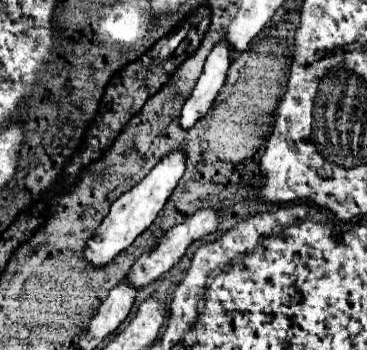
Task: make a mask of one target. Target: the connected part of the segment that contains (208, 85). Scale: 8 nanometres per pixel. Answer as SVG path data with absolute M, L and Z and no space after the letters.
M224 36L220 42L216 42L210 56L206 58L204 72L198 78L190 98L186 100L186 104L180 112L180 126L184 130L192 128L194 122L210 110L212 102L216 100L218 92L222 90L222 86L226 82L226 72L228 72L230 64L232 64L232 50L228 50L226 36Z

